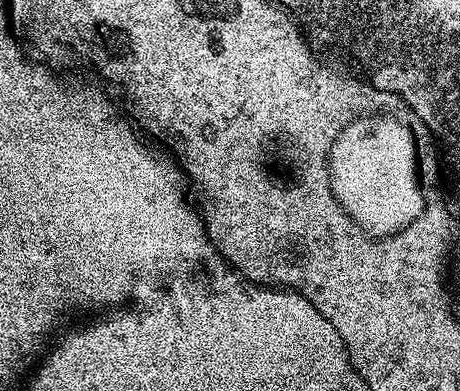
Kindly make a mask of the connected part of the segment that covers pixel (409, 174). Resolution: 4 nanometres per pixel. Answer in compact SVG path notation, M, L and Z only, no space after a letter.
M394 117L351 120L330 148L330 189L340 208L369 236L377 239L398 233L422 214L422 187L416 156L416 137Z

